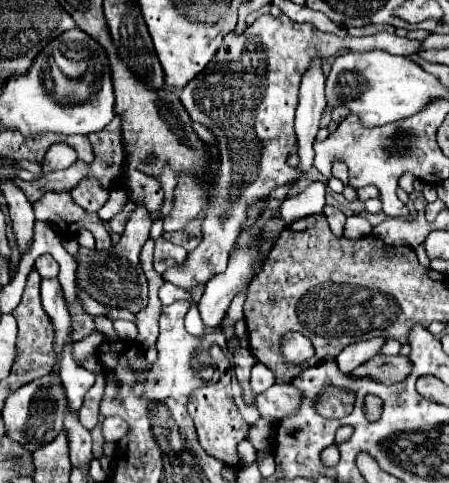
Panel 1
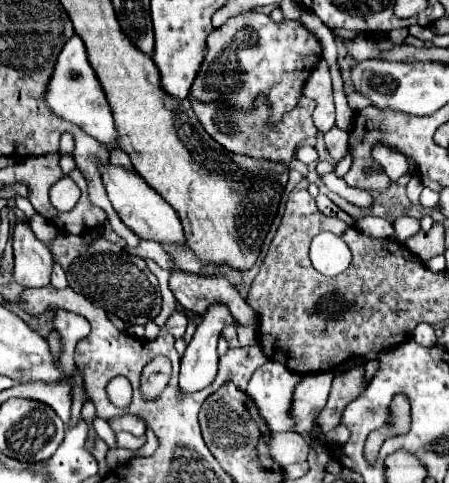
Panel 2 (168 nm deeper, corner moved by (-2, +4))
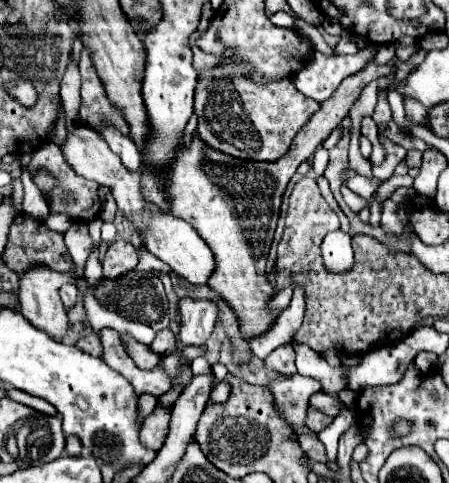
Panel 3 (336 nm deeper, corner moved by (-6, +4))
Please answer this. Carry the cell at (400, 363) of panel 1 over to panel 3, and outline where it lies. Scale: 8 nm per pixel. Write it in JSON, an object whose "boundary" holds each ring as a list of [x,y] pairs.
{"boundary":[[[308,407],[308,413],[306,413],[306,421],[304,421],[304,425],[306,425],[312,433],[320,433],[320,431],[326,429],[330,423],[332,423],[332,417],[324,415],[322,411],[314,411],[312,407]]]}

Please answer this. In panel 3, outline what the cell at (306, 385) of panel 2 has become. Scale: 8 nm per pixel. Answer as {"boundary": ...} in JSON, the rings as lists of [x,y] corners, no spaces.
{"boundary":[[[314,393],[314,397],[310,399],[310,405],[320,409],[322,413],[326,413],[330,417],[336,417],[340,413],[340,409],[342,409],[342,401],[340,399],[324,395],[324,393]]]}

